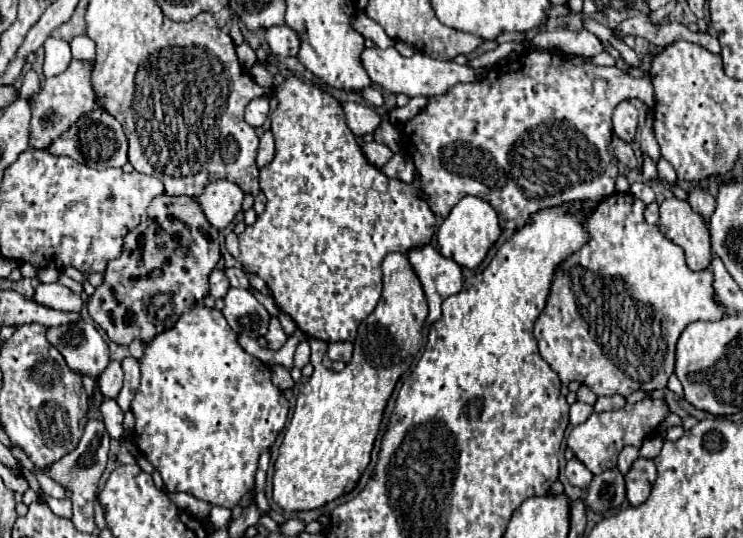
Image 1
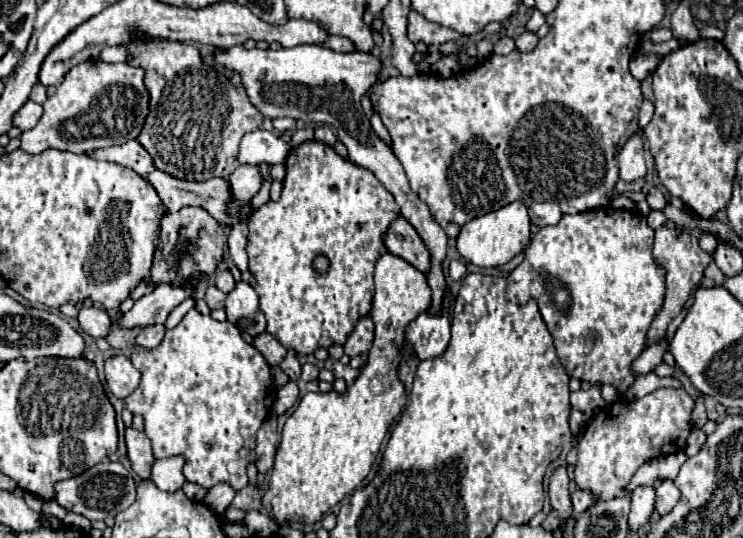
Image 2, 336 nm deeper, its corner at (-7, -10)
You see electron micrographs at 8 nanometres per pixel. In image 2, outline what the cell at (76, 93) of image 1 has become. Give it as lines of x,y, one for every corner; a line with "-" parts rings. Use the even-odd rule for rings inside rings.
85,61
75,65
65,75
55,95
45,101
45,113
39,123
21,135
21,149
33,155
49,147
71,153
89,153
137,139
149,111
149,95
143,79
145,71
129,63
111,65
103,61
-
97,97
109,99
99,101

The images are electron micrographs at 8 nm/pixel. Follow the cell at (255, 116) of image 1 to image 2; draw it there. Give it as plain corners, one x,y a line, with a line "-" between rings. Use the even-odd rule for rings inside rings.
257,129
257,131
243,135
237,161
239,163
255,163
255,165
285,163
289,149
291,149
291,145
285,143
279,135
265,131
265,129

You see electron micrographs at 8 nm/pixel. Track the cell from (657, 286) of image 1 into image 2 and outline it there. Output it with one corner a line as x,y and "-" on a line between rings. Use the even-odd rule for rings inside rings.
601,207
601,209
577,213
577,215
563,215
563,219
557,225
541,227
535,233
533,241
525,249
523,261
507,277
507,299
511,303
513,303
513,297
533,297
537,301
539,313
543,315
543,321
545,321
549,333
551,333
551,337
555,341
557,357
559,357
559,361
565,367
565,371
567,371
569,377
575,377
575,379
581,379
581,381
589,381
589,383
613,383
621,391
625,391
627,385
633,381
633,375
629,371
629,363
635,357
639,357
641,351
645,349
647,329
649,329
655,313
661,309
663,295
665,295
665,271
659,265
655,265
655,259
653,259
653,253
651,251
653,251
653,229
647,225
647,219
643,215
639,215
639,211
625,211
625,209

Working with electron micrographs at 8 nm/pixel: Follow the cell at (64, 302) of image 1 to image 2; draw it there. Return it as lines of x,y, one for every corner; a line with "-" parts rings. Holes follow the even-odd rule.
83,307
79,311
79,323
85,333
91,337
107,337
111,331
111,317
103,309
93,309
93,307

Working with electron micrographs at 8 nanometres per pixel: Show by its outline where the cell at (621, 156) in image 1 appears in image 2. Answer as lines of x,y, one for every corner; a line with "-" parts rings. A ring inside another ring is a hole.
653,187
653,189
649,191
649,195
647,195
647,203
649,203
651,209
655,209
655,211
663,211
665,205
667,205
667,199
665,199
665,195
663,195
657,187

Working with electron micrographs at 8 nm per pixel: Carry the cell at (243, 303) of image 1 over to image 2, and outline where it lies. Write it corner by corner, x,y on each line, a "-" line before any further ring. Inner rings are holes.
245,281
235,283
235,289
227,293
225,311
227,321
231,321
239,331
249,333
251,337
265,331
265,317
259,309
259,295
249,283

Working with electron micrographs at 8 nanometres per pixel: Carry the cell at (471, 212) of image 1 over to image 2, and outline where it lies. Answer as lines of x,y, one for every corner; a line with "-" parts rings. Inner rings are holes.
515,201
501,207
499,211
491,211
483,217
469,221
457,237
457,251
465,257
465,261
473,265
497,267
519,255
529,241
531,241
531,221
527,215
527,207
521,201

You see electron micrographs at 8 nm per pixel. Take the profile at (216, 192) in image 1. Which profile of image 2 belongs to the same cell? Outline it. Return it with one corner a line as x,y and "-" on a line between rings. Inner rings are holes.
239,165
233,175
229,175
229,183
231,183
231,193
233,193
233,201
229,203
229,211
239,209
239,205
247,203
259,189
263,183
259,165

